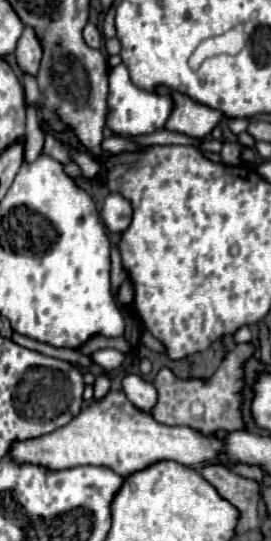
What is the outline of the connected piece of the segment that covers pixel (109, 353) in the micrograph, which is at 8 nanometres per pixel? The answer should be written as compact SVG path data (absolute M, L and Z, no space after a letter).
M106 348L106 350L96 350L96 352L92 354L92 360L94 360L96 364L100 364L104 370L114 370L114 368L118 368L118 366L122 364L124 354L118 352L118 350Z

